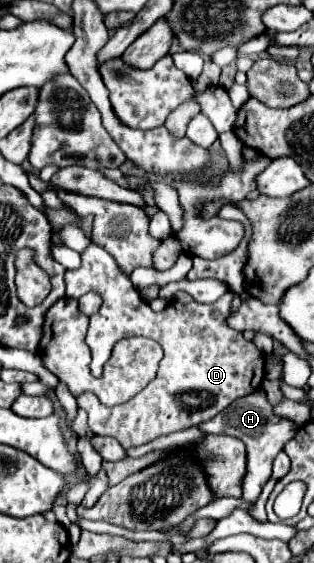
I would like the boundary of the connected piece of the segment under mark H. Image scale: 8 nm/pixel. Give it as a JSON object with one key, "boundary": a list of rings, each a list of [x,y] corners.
{"boundary":[[[255,390],[253,394],[235,400],[231,406],[227,406],[227,410],[223,410],[223,414],[217,414],[215,418],[199,424],[199,430],[203,430],[203,434],[235,436],[245,442],[245,446],[247,446],[247,474],[243,478],[243,500],[249,502],[249,510],[251,510],[255,506],[265,482],[271,478],[273,458],[295,436],[297,426],[287,418],[275,416],[271,412],[271,406],[265,400],[265,392]]]}

